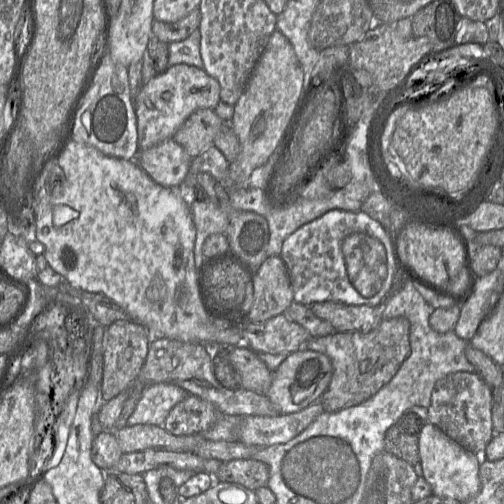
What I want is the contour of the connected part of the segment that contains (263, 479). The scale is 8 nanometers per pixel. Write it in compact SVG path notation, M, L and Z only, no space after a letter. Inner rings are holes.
M237 459L223 462L218 471L212 474L217 482L231 482L254 490L267 487L268 466L254 459Z

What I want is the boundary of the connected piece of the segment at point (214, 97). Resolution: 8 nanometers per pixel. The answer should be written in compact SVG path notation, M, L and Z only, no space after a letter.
M186 64L169 66L164 72L144 83L133 98L139 149L146 150L171 139L193 112L199 109L214 109L219 103L219 82L203 68Z

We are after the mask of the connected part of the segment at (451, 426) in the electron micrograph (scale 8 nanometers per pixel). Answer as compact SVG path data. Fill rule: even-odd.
M460 371L443 377L432 391L428 423L436 425L465 448L483 454L494 436L492 388L476 372Z

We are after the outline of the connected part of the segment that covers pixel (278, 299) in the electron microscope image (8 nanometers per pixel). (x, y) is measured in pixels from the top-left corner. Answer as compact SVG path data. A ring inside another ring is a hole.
M276 255L268 257L253 274L241 309L247 316L247 322L259 323L284 314L293 301L293 288L286 265L282 258Z

